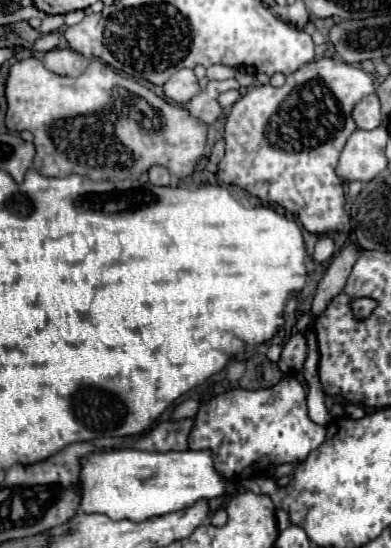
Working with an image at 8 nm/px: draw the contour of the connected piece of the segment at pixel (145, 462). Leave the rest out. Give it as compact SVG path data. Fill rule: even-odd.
M135 449L101 451L89 453L81 465L81 509L85 513L103 513L113 521L145 521L181 511L201 499L221 497L229 487L229 479L217 473L209 449L187 449L179 453L147 453Z

